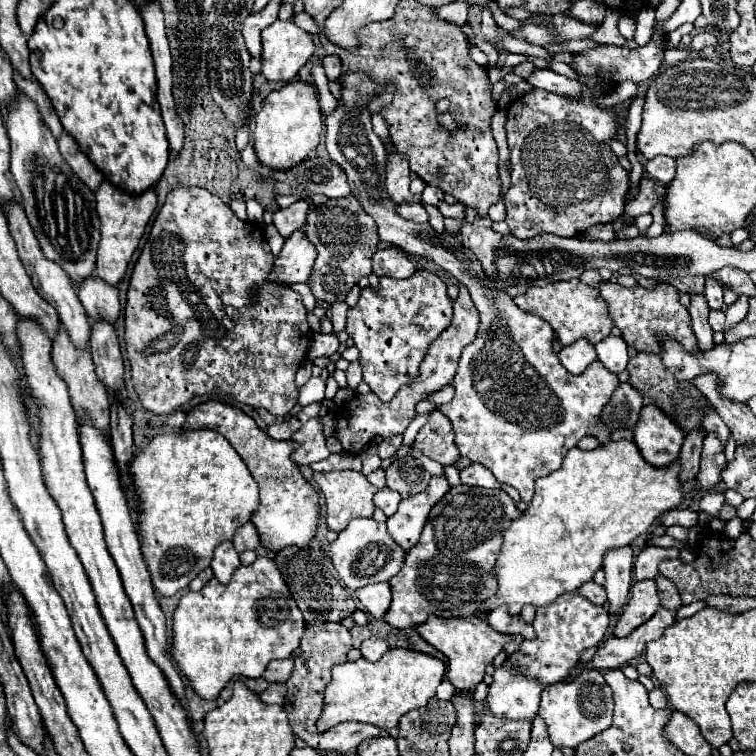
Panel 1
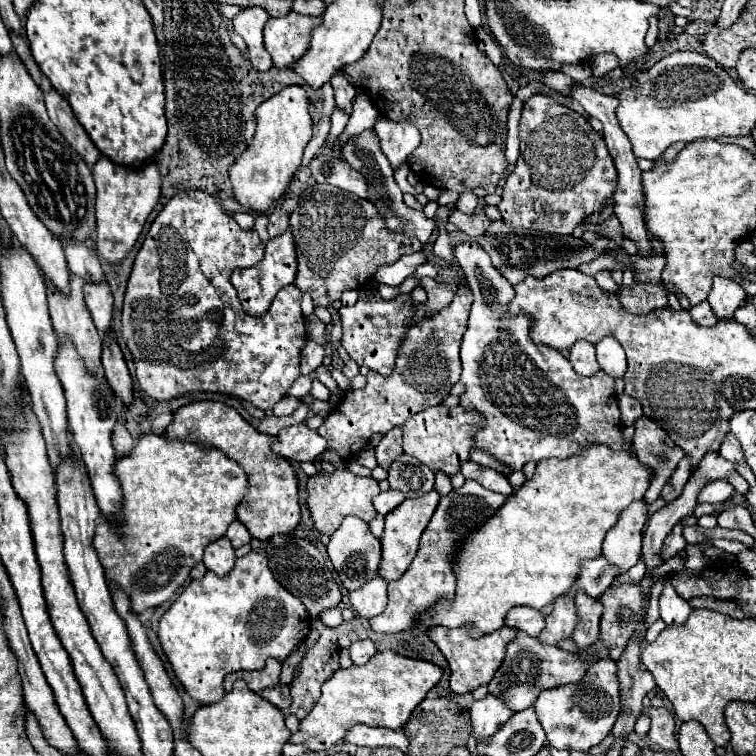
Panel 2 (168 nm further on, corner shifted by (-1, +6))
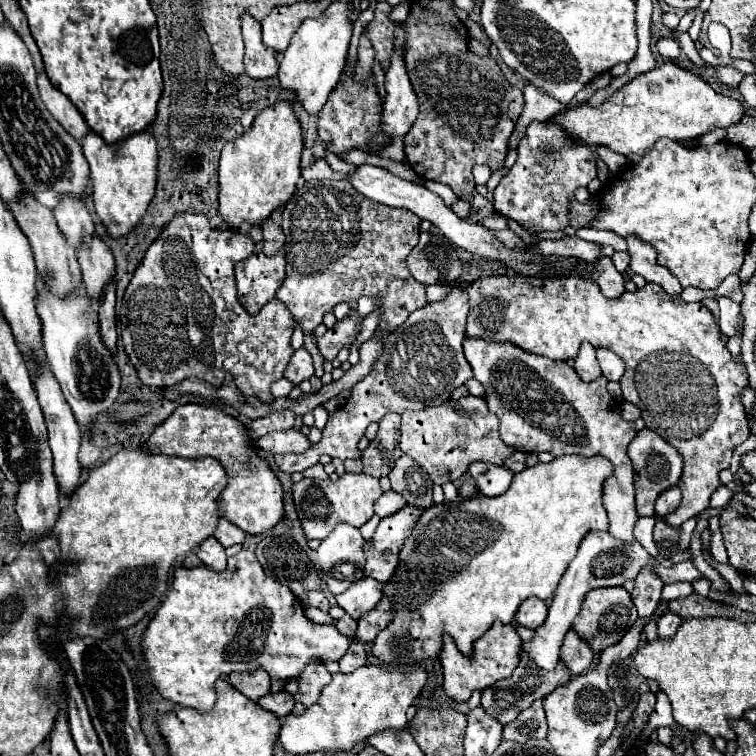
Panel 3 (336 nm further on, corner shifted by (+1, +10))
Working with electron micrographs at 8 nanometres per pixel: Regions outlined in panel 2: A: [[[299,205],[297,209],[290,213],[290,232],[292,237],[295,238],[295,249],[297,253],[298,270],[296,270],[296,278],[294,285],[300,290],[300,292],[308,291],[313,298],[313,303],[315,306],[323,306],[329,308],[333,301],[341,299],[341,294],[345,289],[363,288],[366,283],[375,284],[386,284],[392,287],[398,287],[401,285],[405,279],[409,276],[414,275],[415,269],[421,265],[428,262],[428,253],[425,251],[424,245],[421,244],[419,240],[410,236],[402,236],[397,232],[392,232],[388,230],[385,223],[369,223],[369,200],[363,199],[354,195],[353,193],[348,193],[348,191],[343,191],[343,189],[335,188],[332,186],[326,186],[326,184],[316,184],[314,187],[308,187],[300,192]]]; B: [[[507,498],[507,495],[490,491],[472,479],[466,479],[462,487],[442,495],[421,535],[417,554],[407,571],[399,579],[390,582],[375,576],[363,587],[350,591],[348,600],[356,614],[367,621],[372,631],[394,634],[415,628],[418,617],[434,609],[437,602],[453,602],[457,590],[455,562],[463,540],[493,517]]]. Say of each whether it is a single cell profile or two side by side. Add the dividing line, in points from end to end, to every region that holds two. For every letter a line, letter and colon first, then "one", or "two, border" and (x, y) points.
A: two, border (424, 250), (421, 249), (403, 254), (394, 261), (382, 264), (373, 273), (373, 281)
B: two, border (388, 582), (387, 601), (384, 609), (367, 621)

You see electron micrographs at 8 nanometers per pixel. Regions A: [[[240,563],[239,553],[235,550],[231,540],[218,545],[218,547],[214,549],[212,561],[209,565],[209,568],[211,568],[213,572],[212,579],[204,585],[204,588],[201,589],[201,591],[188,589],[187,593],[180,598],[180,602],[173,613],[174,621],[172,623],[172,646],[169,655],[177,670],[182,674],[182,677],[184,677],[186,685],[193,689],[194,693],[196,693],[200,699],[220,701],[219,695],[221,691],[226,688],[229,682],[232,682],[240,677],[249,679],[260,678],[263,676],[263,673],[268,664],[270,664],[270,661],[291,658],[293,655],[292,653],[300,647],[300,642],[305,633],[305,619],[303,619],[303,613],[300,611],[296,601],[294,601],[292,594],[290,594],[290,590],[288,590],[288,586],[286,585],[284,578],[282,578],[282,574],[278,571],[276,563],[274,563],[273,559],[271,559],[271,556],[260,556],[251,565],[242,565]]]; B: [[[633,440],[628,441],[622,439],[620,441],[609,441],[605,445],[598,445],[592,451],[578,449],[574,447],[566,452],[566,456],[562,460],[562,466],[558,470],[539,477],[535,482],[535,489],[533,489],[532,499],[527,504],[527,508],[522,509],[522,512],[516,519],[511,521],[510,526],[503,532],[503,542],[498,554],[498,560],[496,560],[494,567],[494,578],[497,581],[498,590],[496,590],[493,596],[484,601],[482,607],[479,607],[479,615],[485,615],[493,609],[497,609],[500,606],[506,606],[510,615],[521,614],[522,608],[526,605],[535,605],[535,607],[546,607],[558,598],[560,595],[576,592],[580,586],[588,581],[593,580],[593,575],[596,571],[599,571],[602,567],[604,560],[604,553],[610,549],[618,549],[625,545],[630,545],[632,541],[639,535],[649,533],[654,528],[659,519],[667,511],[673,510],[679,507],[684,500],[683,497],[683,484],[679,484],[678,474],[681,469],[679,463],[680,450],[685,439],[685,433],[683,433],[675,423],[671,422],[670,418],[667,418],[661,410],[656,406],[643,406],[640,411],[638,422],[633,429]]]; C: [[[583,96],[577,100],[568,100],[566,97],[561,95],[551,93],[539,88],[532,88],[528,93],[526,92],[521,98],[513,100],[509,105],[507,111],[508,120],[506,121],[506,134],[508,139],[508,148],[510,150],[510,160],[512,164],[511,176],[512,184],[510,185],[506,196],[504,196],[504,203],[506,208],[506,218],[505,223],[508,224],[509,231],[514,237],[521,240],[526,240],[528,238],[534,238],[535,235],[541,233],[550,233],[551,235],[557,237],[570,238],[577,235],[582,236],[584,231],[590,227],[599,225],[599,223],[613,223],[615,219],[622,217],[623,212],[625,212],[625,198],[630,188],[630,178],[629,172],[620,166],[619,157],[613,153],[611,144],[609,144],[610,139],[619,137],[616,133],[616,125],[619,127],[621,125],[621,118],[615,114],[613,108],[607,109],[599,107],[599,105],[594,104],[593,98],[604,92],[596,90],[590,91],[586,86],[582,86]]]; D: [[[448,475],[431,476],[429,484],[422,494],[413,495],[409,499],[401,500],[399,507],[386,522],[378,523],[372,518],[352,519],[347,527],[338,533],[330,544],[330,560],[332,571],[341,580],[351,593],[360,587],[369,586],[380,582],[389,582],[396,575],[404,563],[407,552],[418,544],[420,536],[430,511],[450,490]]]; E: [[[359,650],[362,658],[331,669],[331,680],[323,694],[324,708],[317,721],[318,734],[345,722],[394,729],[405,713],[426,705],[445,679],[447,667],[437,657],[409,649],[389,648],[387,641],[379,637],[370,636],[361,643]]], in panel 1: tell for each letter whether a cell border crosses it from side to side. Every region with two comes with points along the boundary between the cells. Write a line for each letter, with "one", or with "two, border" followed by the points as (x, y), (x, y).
A: two, border (240, 564), (226, 583), (213, 576)
B: two, border (633, 440), (643, 459), (653, 466), (665, 466), (676, 459), (678, 460)
C: one
D: two, border (385, 522), (389, 536), (406, 552)
E: two, border (389, 648), (373, 662), (362, 658)

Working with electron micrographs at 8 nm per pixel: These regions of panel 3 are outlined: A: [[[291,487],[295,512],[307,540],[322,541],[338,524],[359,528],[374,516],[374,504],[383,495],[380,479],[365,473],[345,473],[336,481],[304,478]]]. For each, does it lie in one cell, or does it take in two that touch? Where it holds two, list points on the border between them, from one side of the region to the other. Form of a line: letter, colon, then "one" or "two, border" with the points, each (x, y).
A: one

